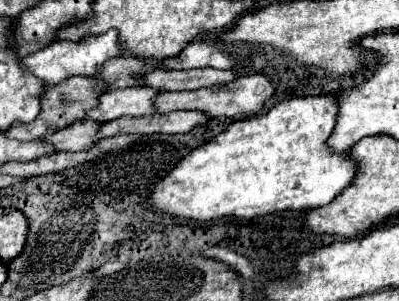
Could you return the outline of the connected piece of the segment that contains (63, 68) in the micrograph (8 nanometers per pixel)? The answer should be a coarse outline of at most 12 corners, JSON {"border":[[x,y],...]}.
{"border":[[117,31],[55,41],[21,67],[53,87],[123,57]]}

